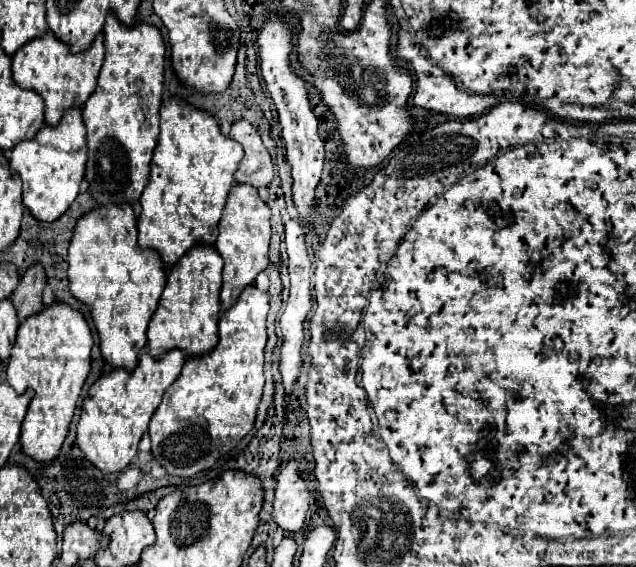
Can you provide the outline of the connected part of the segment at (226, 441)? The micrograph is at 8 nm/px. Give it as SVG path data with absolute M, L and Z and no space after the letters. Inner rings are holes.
M256 286L244 288L238 302L226 310L220 318L220 342L204 358L188 358L182 374L164 394L164 400L150 422L150 442L152 456L160 466L166 468L170 476L194 476L216 464L220 456L230 452L254 426L256 408L262 398L264 388L264 346L266 346L266 314L270 308L268 292Z

